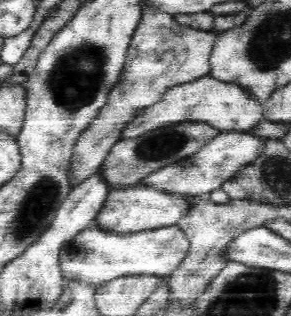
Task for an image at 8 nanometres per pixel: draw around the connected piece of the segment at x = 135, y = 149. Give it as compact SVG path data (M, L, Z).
M182 121L164 125L158 129L143 133L140 137L122 139L113 145L111 152L99 167L101 178L109 185L109 189L131 188L140 184L142 178L150 174L152 170L162 166L180 163L191 155L194 155L202 146L210 140L218 137L220 130L206 122Z

